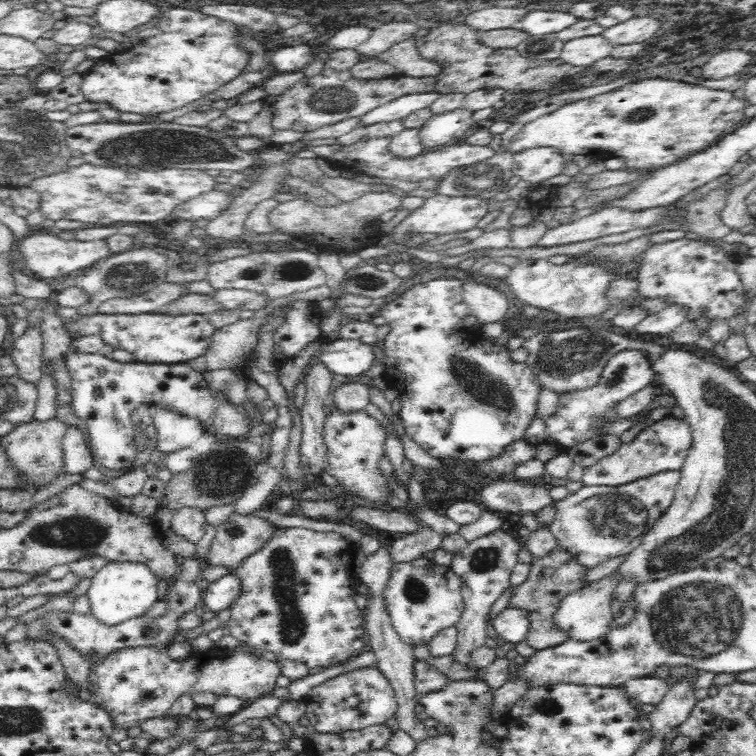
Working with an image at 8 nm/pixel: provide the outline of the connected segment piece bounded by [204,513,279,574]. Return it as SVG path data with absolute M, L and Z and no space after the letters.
M234 513L216 527L216 537L204 563L222 566L235 574L242 562L261 550L278 530L279 527L266 519Z

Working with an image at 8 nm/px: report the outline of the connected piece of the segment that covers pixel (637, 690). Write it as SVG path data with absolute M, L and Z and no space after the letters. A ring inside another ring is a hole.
M653 675L643 678L631 679L629 682L620 684L620 689L624 689L626 697L630 697L630 700L634 702L637 700L638 704L653 704L657 705L662 702L664 695L670 690L670 686L663 679L654 677Z

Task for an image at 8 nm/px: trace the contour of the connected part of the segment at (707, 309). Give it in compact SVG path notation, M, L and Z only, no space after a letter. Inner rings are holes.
M675 240L662 244L651 244L641 255L642 261L638 268L637 294L648 299L667 298L670 304L679 304L687 310L687 320L695 321L702 316L708 320L726 320L729 321L732 316L742 314L746 307L746 289L736 273L736 264L738 258L728 257L721 248L706 245L696 240Z

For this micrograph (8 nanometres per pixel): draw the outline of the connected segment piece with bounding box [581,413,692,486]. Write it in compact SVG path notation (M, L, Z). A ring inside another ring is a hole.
M677 413L674 416L664 417L654 422L652 426L641 430L630 443L622 443L614 453L602 457L596 464L584 467L581 481L583 486L620 486L629 482L634 482L639 478L646 478L651 474L661 473L665 470L681 470L684 460L688 456L692 446L691 428L684 417Z

